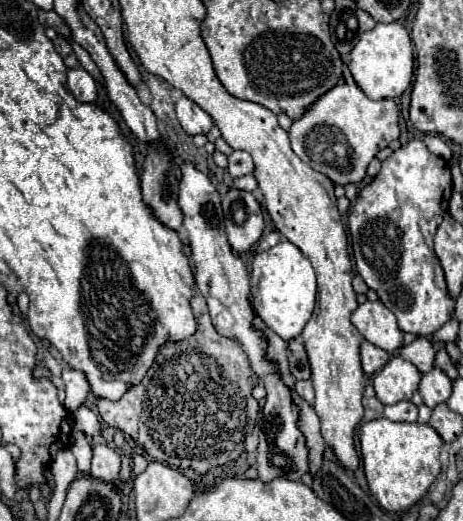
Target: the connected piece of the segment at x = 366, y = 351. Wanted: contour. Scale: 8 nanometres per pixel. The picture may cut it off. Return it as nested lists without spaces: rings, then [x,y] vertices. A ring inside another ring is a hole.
[[[363,341],[361,343],[361,361],[363,361],[365,375],[373,375],[375,371],[379,371],[389,361],[389,353],[379,349],[377,345],[373,345],[369,341]]]

